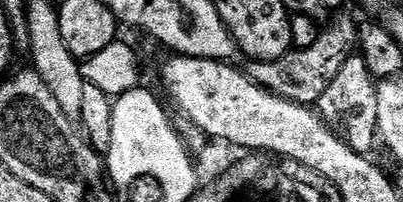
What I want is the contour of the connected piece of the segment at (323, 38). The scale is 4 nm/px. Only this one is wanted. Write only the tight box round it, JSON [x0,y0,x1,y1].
[244,18,359,107]

